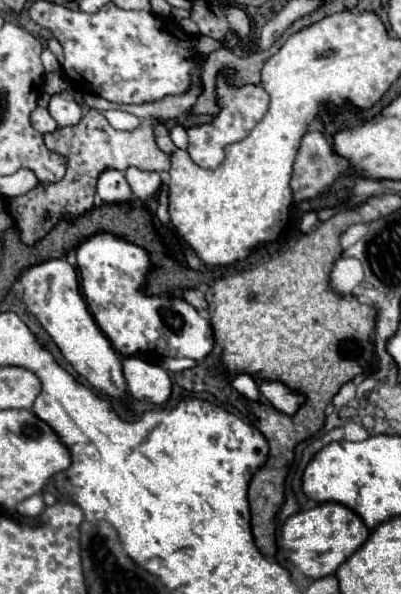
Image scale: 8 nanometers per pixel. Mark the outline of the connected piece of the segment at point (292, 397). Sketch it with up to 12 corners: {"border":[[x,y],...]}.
{"border":[[259,381],[259,393],[271,407],[295,415],[303,393],[281,381]]}

